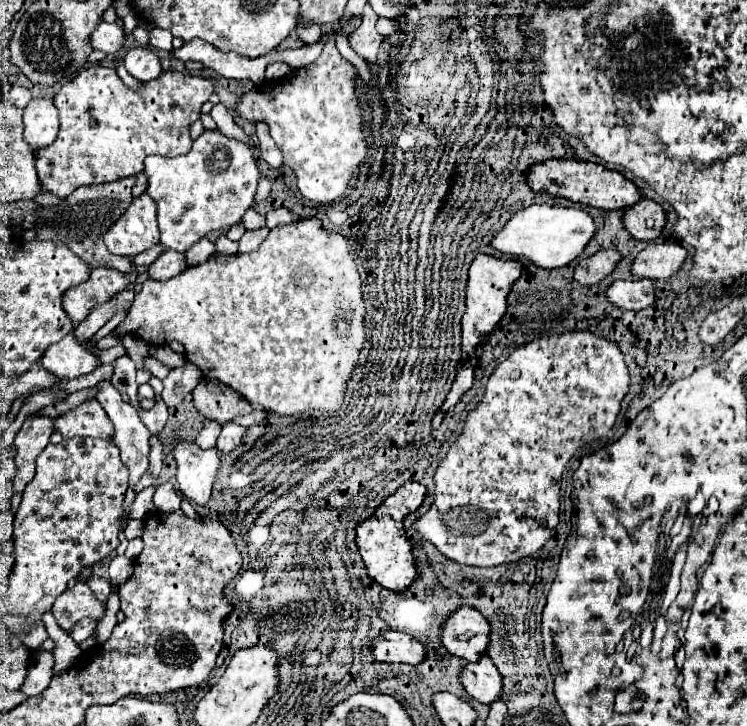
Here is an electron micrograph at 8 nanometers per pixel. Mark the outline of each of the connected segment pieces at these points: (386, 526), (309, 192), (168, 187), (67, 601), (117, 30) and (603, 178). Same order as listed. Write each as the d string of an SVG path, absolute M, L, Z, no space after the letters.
M406 483L402 485L394 495L390 495L376 515L356 527L356 545L362 553L362 559L366 563L366 569L372 579L376 579L380 585L392 591L408 589L418 579L418 567L412 555L412 545L404 531L404 517L414 513L426 497L426 487L420 483Z
M326 33L324 49L314 63L298 69L294 75L290 75L290 81L284 79L284 81L272 83L270 93L266 93L266 85L262 85L262 87L256 87L256 89L250 89L248 93L244 93L240 97L240 101L236 103L234 111L238 117L242 117L244 121L254 123L254 125L256 123L268 125L272 139L276 141L278 149L284 153L284 163L288 167L292 167L298 177L300 193L312 203L332 205L332 203L342 201L346 197L348 183L350 183L354 171L366 161L368 143L364 139L364 133L360 133L362 127L366 125L366 117L360 109L360 101L356 95L356 79L358 79L358 71L336 49L334 33Z
M204 131L186 155L178 155L174 159L146 159L144 171L148 175L148 195L158 205L160 243L180 253L190 249L190 245L198 243L210 231L224 231L238 223L246 209L254 203L256 183L260 179L256 159L250 147L224 137L220 131Z
M78 581L72 589L66 589L54 601L54 607L52 607L52 613L58 625L66 633L70 633L72 627L84 617L92 617L100 621L104 617L104 611L106 611L106 605L102 605L102 601L94 597L94 593L88 589L84 581Z
M102 21L96 27L96 31L92 33L92 47L98 51L104 51L104 53L116 53L122 49L124 39L126 39L126 35L120 25Z
M550 159L544 163L532 165L526 179L528 179L528 185L536 193L558 195L558 197L570 199L574 203L592 205L592 207L600 207L600 209L628 209L642 199L640 189L630 179L626 179L622 173L604 169L602 165L588 163L588 161Z

